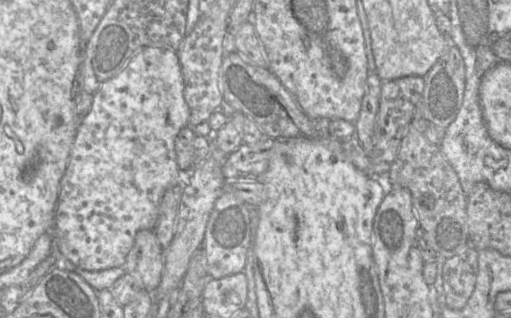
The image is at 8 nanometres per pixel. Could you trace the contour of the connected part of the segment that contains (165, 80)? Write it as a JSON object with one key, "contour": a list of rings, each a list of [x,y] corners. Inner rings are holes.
{"contour":[[[144,47],[137,51],[128,61],[126,66],[115,76],[112,78],[106,80],[105,82],[102,83],[102,85],[99,87],[99,89],[96,91],[96,93],[93,95],[93,101],[91,108],[86,115],[86,117],[83,119],[82,123],[77,129],[76,137],[74,139],[74,143],[71,149],[70,153],[70,158],[67,164],[67,168],[65,170],[65,173],[60,181],[60,192],[59,192],[59,198],[58,198],[58,203],[56,206],[56,211],[55,211],[55,219],[54,219],[54,226],[53,226],[53,237],[54,237],[54,244],[60,251],[60,253],[68,259],[70,262],[72,262],[74,265],[87,270],[87,271],[100,271],[100,270],[106,270],[110,268],[115,268],[115,267],[121,267],[125,261],[128,253],[130,252],[131,248],[133,247],[135,236],[137,232],[140,230],[144,229],[149,229],[149,230],[154,230],[157,224],[157,219],[158,219],[158,210],[159,210],[159,205],[160,201],[165,193],[165,191],[177,184],[183,183],[184,184],[184,177],[185,174],[179,169],[177,161],[176,161],[176,151],[175,151],[175,138],[178,134],[178,132],[185,126],[189,125],[189,117],[190,117],[190,110],[189,107],[185,101],[184,98],[184,80],[183,80],[183,75],[181,71],[181,65],[179,61],[179,57],[177,54],[177,51],[173,50],[167,50],[167,49],[162,49],[162,48],[157,48],[157,47]]]}

